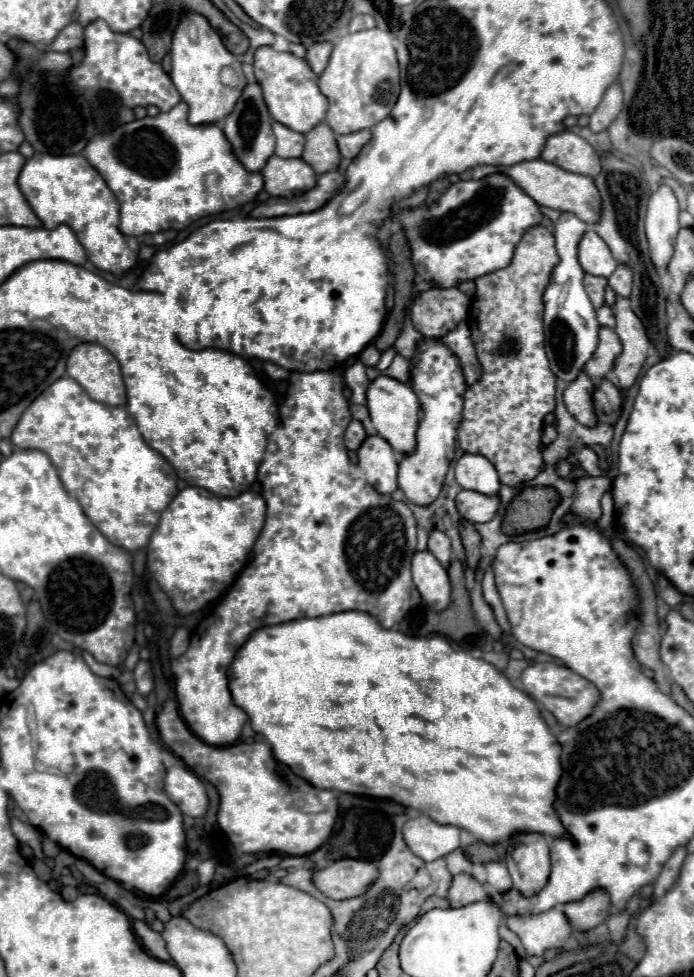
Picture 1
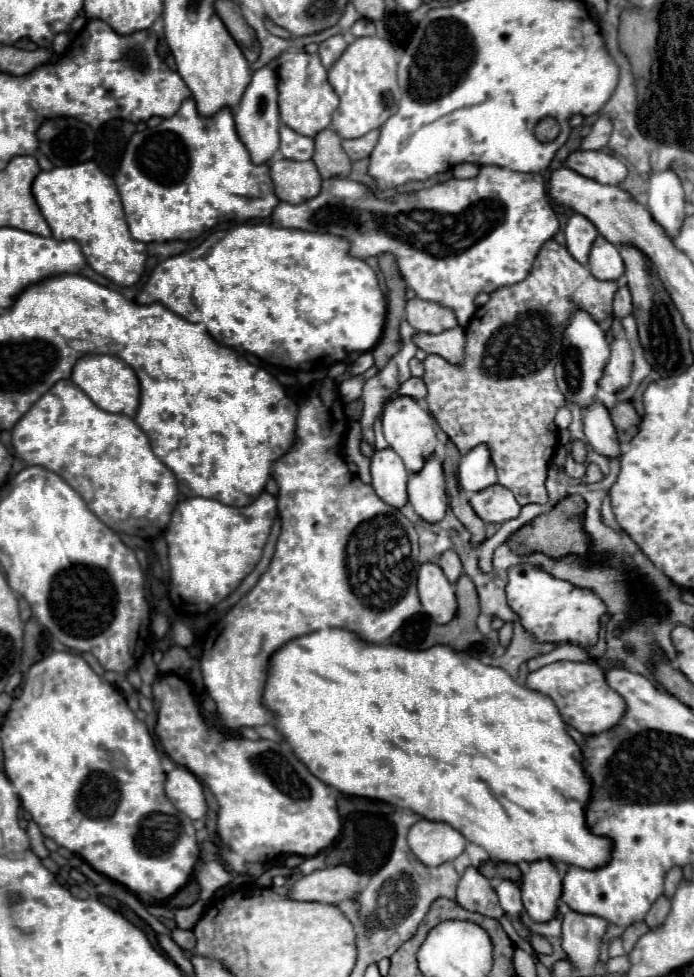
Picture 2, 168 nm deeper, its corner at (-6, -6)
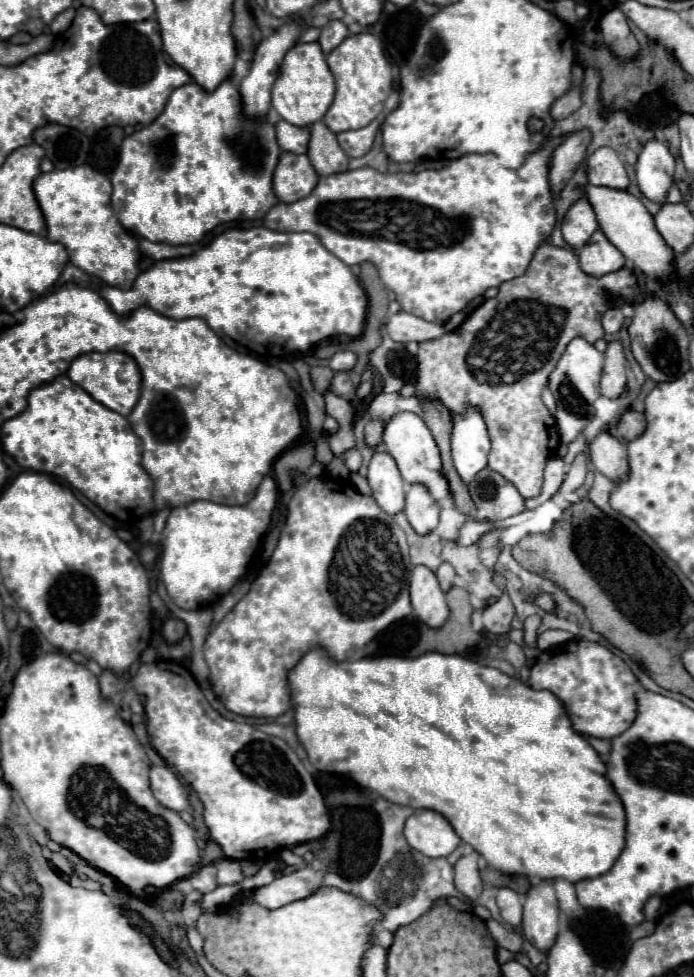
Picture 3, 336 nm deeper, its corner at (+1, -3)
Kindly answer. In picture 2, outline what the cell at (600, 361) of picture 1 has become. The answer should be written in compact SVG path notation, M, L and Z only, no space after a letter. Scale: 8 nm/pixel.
M616 337L610 345L610 361L598 381L598 387L608 393L618 393L626 383L630 383L632 371L632 351L624 337Z

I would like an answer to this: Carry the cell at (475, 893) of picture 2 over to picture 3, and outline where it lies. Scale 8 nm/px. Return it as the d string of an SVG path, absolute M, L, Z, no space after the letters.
M471 852L469 856L461 856L455 864L455 886L467 898L477 898L483 890L483 882L479 878L479 868L477 868L477 858L479 854Z

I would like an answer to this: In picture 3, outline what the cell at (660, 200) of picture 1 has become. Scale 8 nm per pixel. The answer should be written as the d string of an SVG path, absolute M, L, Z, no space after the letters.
M653 138L643 144L643 150L635 164L635 172L639 188L649 200L665 204L667 190L673 184L673 170L675 158L663 142Z

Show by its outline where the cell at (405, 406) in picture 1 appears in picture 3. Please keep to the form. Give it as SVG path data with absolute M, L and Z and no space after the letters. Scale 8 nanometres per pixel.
M401 412L395 414L387 424L385 424L385 432L383 432L383 442L387 446L387 452L393 456L393 460L399 466L399 472L403 476L405 482L409 484L423 484L427 488L427 492L439 502L445 498L451 498L451 490L449 490L449 482L443 474L443 464L441 464L441 454L439 448L435 444L435 438L431 434L431 430L425 426L425 422L413 414L413 412Z

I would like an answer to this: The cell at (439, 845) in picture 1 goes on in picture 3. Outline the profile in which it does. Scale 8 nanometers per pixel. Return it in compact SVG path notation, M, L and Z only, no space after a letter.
M419 810L409 816L405 822L405 838L411 848L429 858L449 856L461 844L447 818L435 810Z

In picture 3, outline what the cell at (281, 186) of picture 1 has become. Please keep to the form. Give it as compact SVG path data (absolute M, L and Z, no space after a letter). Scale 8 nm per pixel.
M283 152L273 176L273 190L281 202L289 204L309 196L317 180L319 176L305 154Z

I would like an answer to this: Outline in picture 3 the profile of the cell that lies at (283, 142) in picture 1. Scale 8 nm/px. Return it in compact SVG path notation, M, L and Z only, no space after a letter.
M285 120L277 122L277 140L283 152L305 154L309 144L309 128L307 126L293 126Z

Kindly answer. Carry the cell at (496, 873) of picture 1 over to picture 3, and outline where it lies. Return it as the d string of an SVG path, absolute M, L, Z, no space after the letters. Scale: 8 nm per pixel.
M499 888L497 890L497 904L501 910L501 918L511 924L513 928L521 926L521 896L513 892L511 888Z

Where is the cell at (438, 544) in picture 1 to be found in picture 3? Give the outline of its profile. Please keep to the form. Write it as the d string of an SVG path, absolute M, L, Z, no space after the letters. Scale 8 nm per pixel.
M441 564L437 570L437 578L439 578L441 590L449 592L449 588L453 586L453 578L455 578L455 570L451 568L451 564Z

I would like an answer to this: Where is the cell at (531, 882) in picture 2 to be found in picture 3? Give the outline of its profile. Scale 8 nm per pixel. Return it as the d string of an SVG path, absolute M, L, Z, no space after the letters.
M541 882L527 892L523 934L541 952L547 952L555 944L559 934L559 908L553 882Z

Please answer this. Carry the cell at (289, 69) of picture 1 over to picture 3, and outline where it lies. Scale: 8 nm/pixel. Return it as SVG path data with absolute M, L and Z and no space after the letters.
M297 42L287 54L279 68L279 78L273 84L273 108L275 112L295 124L295 126L309 126L317 120L321 120L331 106L331 100L335 96L335 80L327 66L325 54L317 42Z

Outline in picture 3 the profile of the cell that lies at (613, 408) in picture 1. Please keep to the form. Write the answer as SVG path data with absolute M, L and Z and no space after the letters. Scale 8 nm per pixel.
M627 410L623 416L621 416L621 420L619 420L619 424L615 426L615 436L621 440L621 442L631 442L631 440L635 440L637 436L641 436L643 432L645 432L645 426L647 426L647 422L645 422L645 416L643 414L639 414L639 412L635 412L635 410Z

